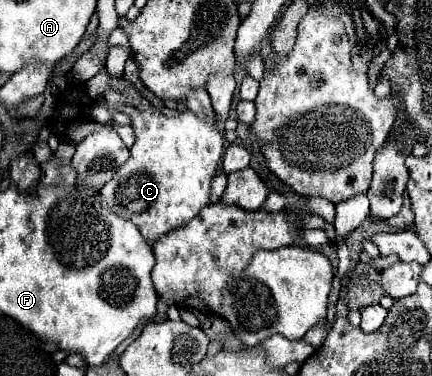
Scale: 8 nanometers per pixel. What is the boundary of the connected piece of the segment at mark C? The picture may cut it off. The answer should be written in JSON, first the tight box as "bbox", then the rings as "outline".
{"bbox":[99,111,223,243],"outline":[[[139,111],[133,113],[131,119],[137,137],[131,147],[131,157],[119,167],[113,179],[103,185],[99,197],[109,209],[121,211],[129,221],[133,221],[147,243],[155,243],[165,233],[187,225],[209,203],[211,179],[223,157],[223,137],[215,123],[197,117],[193,111],[183,111],[181,115]]]}

